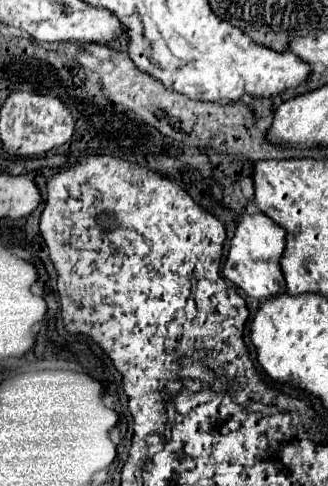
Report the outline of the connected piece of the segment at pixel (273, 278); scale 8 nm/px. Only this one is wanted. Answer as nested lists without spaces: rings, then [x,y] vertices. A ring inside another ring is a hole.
[[[258,213],[256,217],[244,217],[238,223],[236,233],[230,241],[228,259],[224,263],[222,273],[228,281],[238,285],[246,295],[258,301],[264,301],[276,293],[286,291],[282,269],[280,269],[282,253],[284,253],[284,229],[282,227],[278,227],[270,217],[262,213]]]

